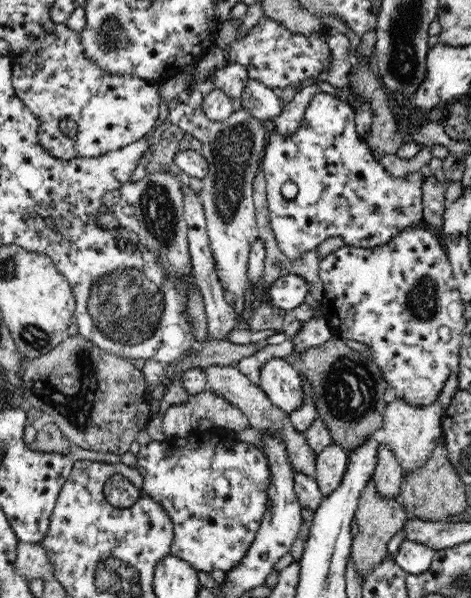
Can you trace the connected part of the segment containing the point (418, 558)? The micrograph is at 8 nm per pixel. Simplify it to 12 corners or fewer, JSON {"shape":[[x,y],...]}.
{"shape":[[404,539],[393,558],[407,574],[428,571],[435,550]]}

